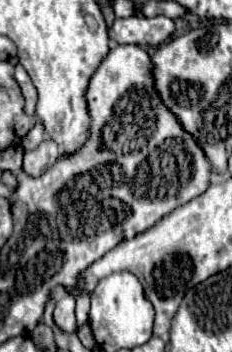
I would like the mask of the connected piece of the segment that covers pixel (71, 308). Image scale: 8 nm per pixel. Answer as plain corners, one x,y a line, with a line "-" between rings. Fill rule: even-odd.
63,295
57,303
55,303
55,313
53,313
55,323
63,329
73,333
75,327
75,299
71,295

